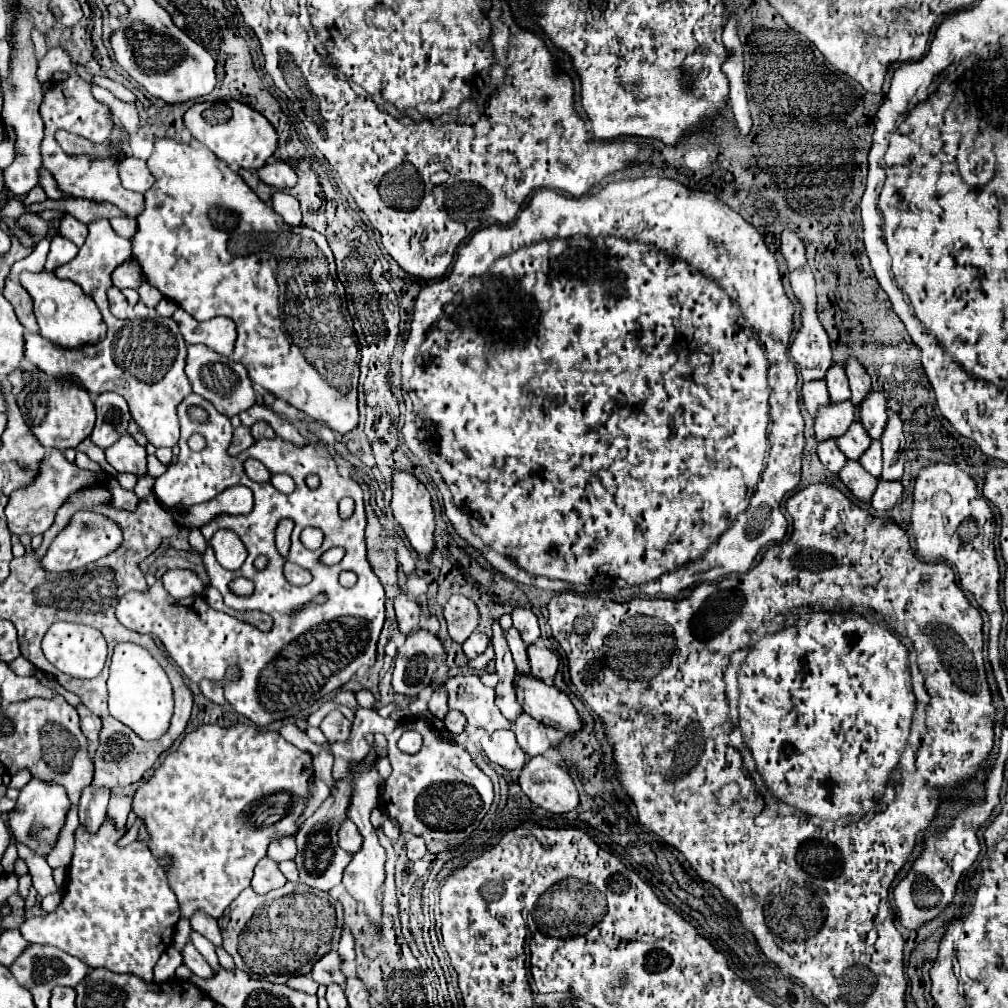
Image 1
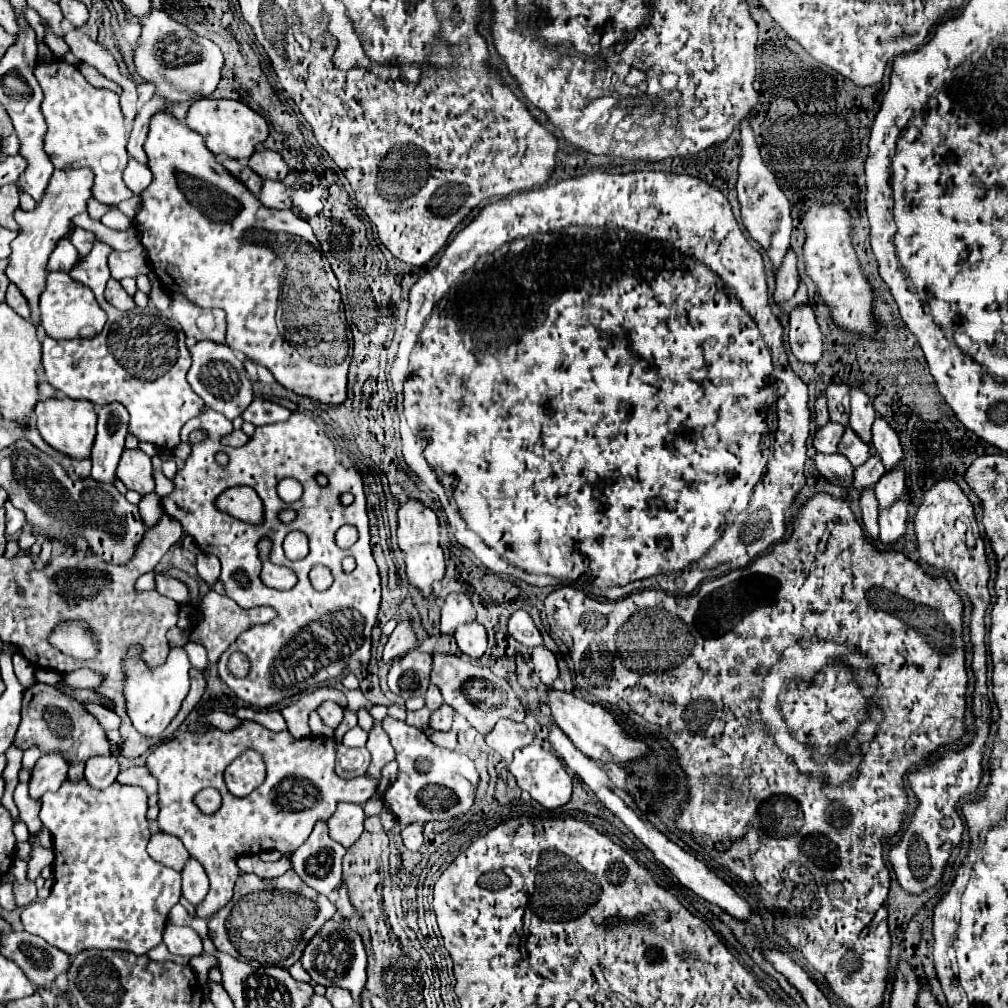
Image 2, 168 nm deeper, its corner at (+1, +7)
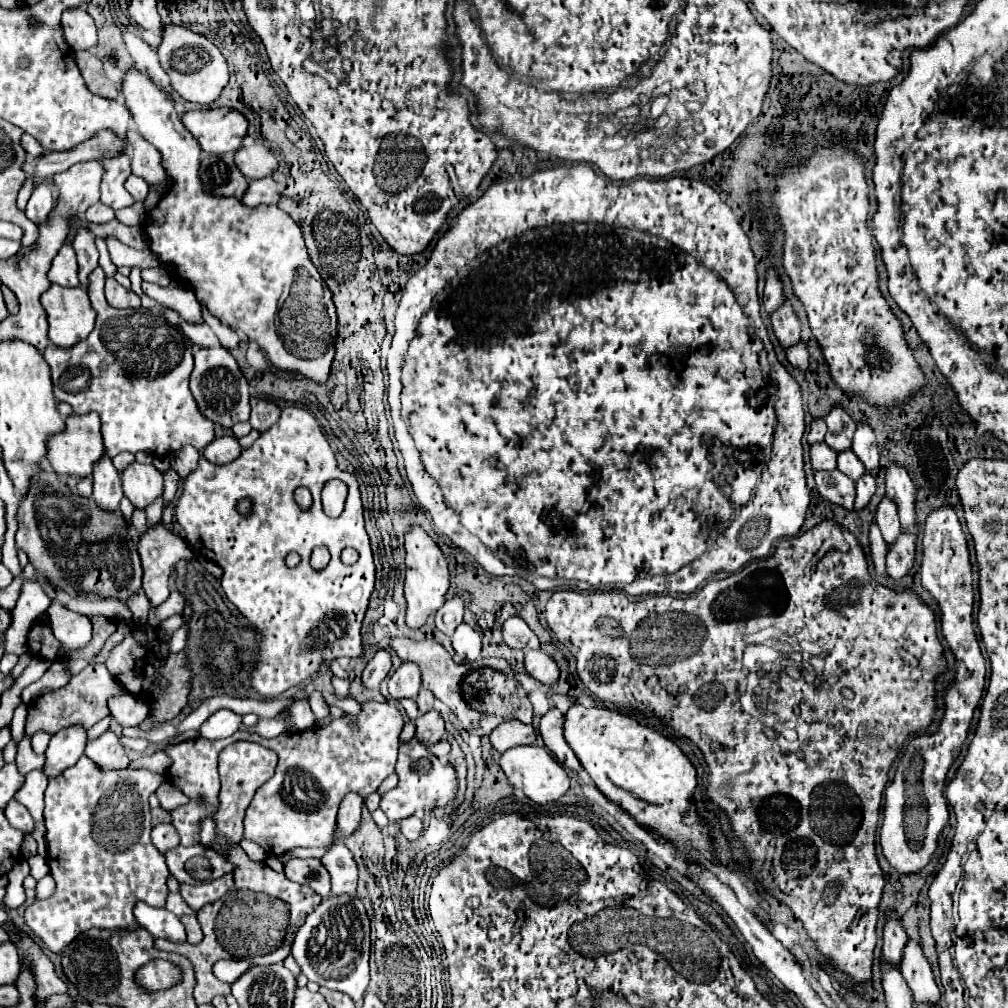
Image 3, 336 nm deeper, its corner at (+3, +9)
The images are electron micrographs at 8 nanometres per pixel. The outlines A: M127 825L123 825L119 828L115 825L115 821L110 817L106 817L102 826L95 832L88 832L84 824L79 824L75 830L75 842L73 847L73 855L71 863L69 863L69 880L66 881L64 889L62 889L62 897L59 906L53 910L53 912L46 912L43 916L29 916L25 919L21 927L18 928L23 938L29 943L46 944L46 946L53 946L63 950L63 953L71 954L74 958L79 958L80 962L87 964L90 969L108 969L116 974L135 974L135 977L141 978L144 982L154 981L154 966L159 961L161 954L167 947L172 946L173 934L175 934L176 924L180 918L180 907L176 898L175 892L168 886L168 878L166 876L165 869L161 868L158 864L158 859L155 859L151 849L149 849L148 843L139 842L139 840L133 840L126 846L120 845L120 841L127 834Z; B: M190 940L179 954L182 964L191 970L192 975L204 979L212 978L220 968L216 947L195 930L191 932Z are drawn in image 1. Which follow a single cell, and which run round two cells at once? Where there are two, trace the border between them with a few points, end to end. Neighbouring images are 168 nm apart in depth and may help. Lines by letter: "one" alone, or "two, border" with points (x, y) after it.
A: one
B: two, border (192, 940), (194, 947), (215, 973)

